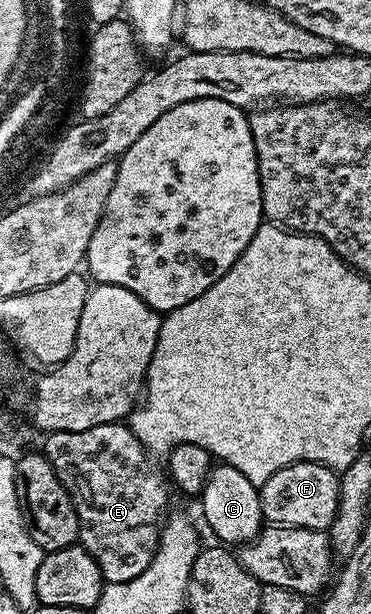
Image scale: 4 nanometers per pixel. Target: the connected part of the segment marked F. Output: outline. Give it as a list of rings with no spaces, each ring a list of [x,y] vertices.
[[[307,460],[276,470],[260,485],[263,517],[274,526],[326,532],[337,516],[339,477],[334,469]]]

